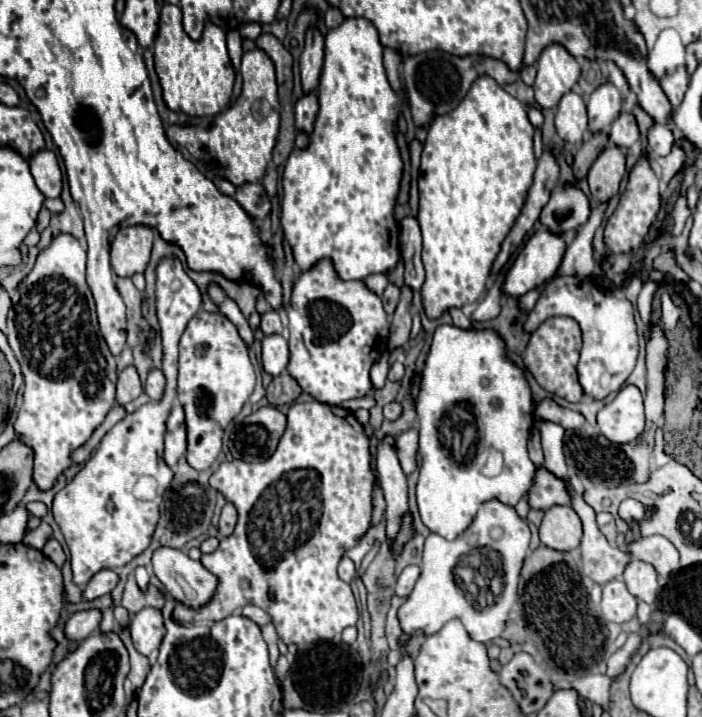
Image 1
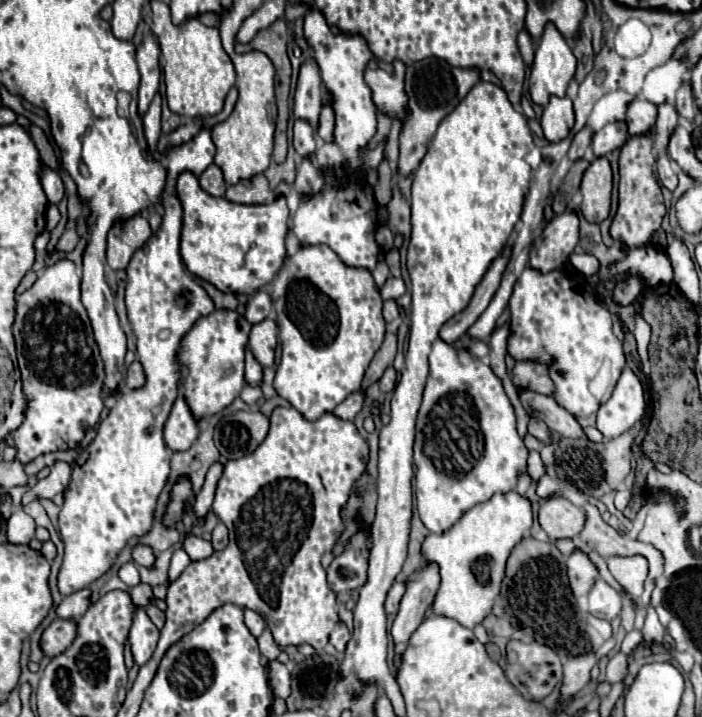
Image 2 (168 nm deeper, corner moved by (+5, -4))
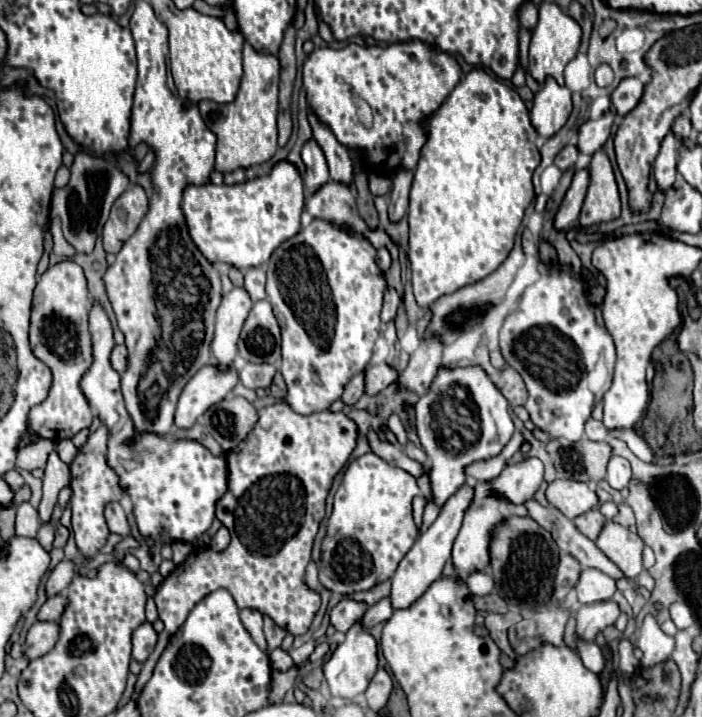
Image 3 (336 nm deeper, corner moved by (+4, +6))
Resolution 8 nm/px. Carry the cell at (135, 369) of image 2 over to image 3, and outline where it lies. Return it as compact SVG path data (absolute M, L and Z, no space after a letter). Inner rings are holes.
M117 344L113 350L111 350L111 366L117 370L117 372L123 372L127 368L127 348L123 344Z

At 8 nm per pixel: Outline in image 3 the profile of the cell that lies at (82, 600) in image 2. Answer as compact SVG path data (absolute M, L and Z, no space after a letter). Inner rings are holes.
M57 594L57 596L51 596L47 598L47 602L41 606L39 614L37 614L37 620L41 622L57 622L63 614L67 606L67 598L63 594Z

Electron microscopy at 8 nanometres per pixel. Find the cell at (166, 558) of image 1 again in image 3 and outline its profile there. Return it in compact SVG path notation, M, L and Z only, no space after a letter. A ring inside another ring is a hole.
M109 502L105 506L105 520L107 520L107 526L109 526L111 532L121 534L121 536L129 534L129 524L127 524L125 512L123 512L119 502Z

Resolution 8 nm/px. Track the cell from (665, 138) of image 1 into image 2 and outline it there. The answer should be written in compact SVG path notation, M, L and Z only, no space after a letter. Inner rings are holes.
M634 100L628 106L626 114L626 124L628 124L628 134L630 136L640 136L642 132L654 132L654 120L656 120L656 106L650 102Z

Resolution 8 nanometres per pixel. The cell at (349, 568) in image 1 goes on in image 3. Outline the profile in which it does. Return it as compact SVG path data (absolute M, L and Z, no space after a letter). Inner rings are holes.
M367 452L353 462L347 464L343 482L335 492L333 500L333 512L327 522L327 534L321 544L321 560L319 560L319 582L333 594L355 594L363 590L371 590L379 582L385 582L393 576L397 564L401 558L409 552L417 538L417 526L413 522L413 508L411 502L419 494L417 480L393 466L387 464L383 458L379 458L375 452Z

